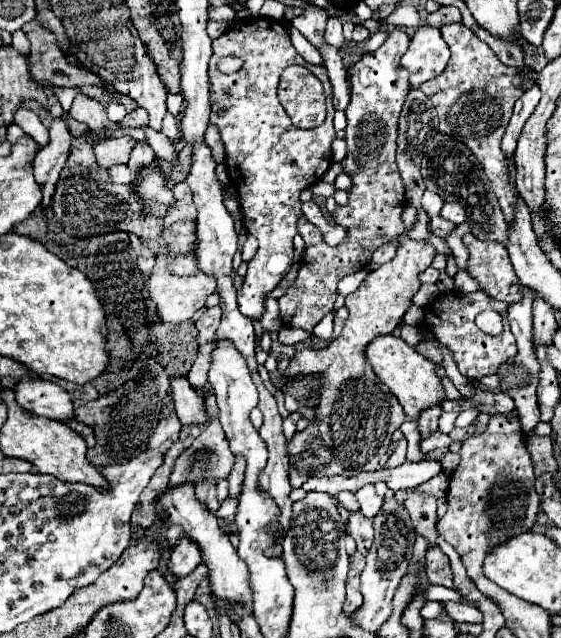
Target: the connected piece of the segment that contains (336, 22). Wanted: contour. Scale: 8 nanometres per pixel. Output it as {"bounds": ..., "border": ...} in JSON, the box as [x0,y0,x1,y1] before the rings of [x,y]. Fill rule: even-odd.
{"bounds":[325,18,343,48],"border":[[[329,18],[329,24],[327,24],[327,28],[325,28],[325,40],[329,40],[329,44],[333,44],[335,48],[341,48],[341,44],[343,44],[343,32],[341,32],[341,26],[343,26],[343,22],[339,20],[339,18]]]}

